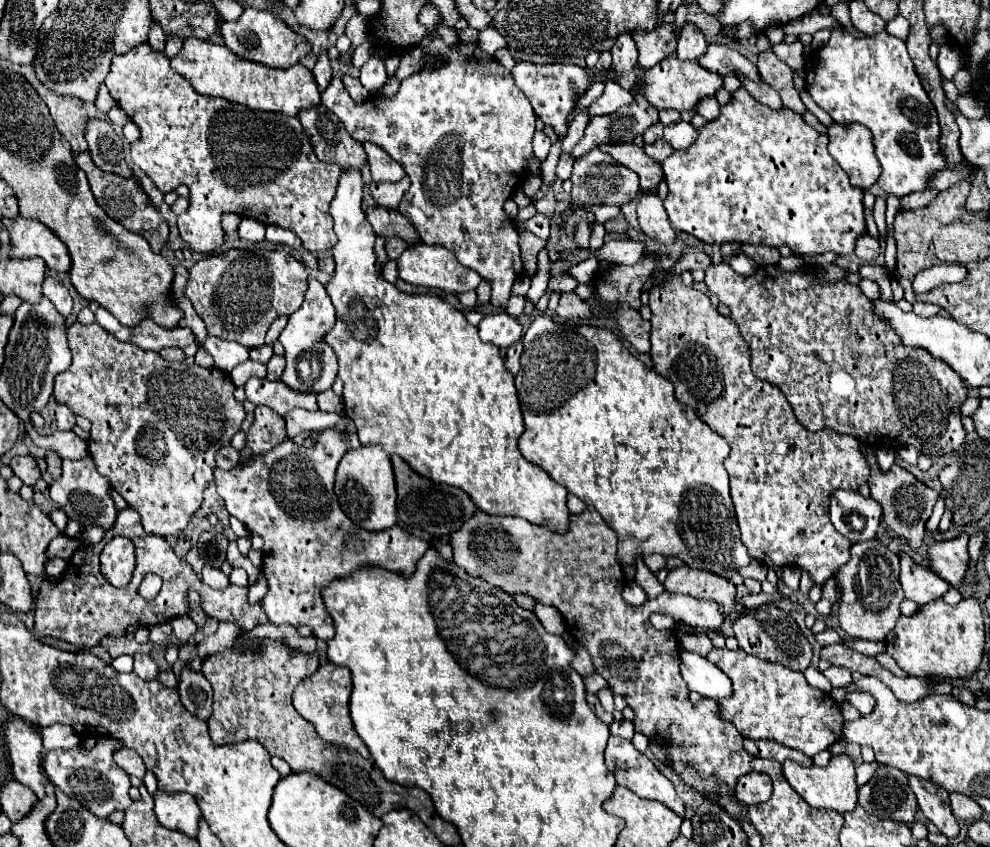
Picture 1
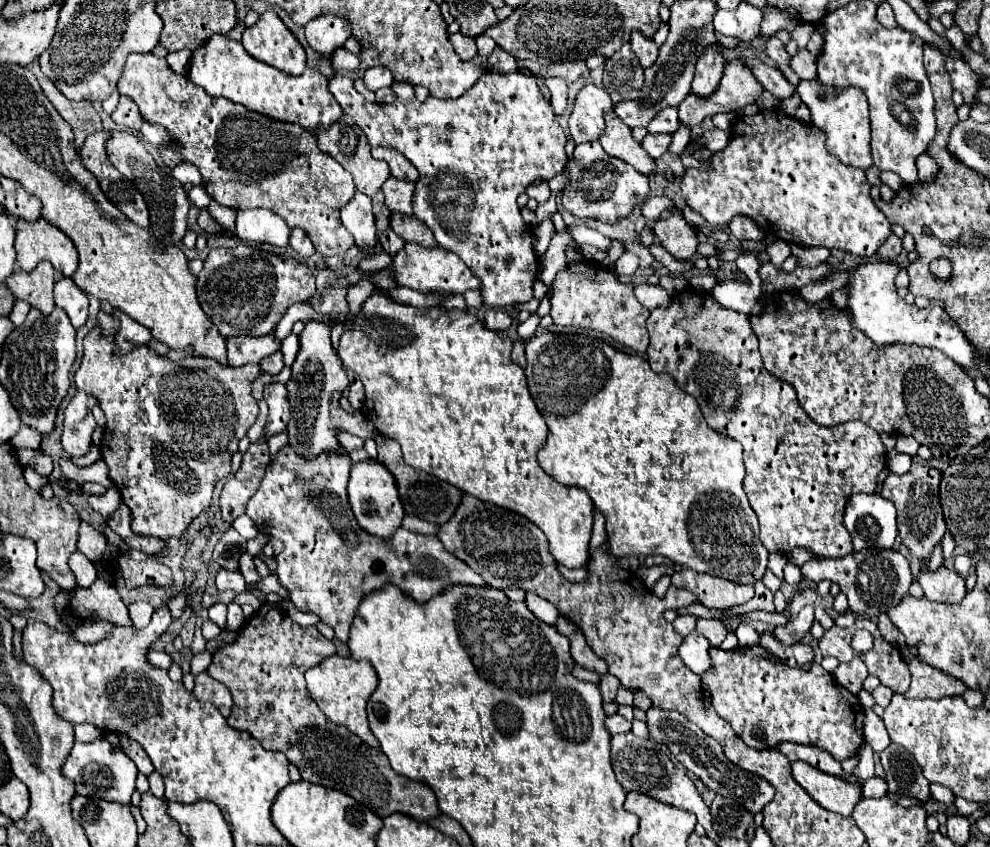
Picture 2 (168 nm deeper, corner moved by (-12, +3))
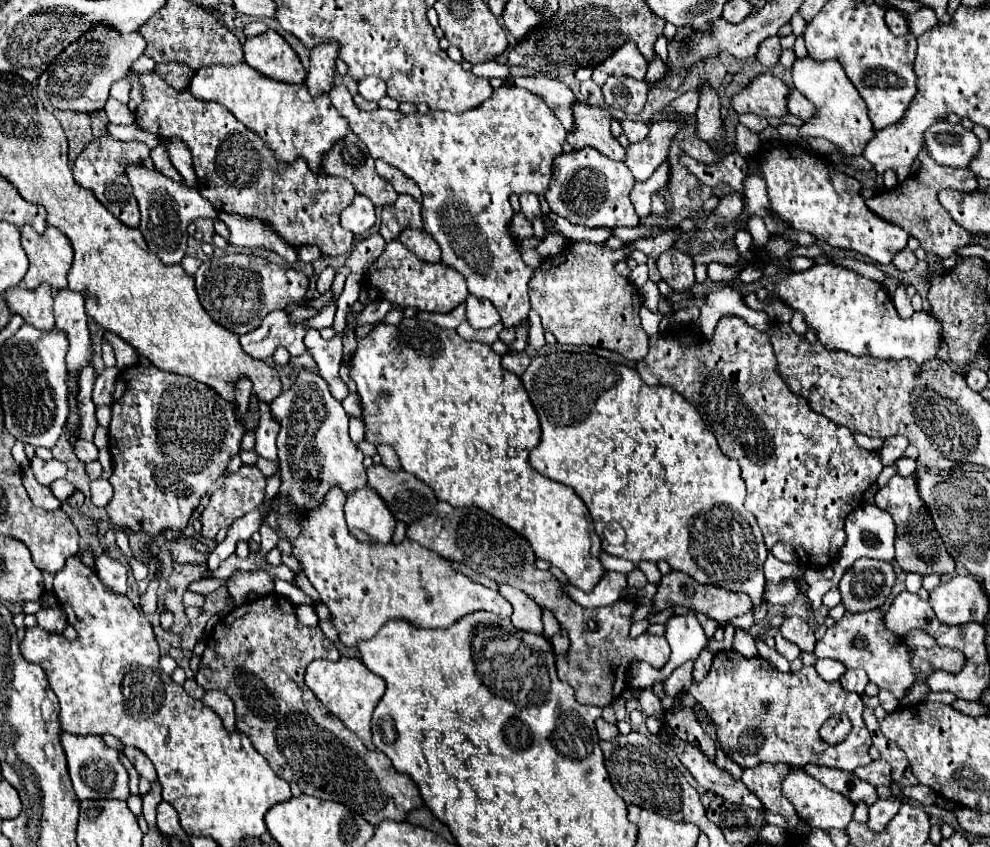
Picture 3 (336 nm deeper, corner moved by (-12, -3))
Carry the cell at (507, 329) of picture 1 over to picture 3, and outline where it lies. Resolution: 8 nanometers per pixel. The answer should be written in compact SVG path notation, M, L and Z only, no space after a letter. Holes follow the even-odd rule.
M468 295L466 297L466 319L474 329L488 329L500 321L500 315L488 299L478 299L474 295Z

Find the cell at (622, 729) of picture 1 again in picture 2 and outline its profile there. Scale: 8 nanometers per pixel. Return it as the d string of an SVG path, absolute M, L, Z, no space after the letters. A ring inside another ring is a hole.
M612 715L612 717L608 717L608 719L606 719L606 727L608 727L608 731L610 731L612 735L632 731L632 723L630 723L628 719L620 717L620 715Z

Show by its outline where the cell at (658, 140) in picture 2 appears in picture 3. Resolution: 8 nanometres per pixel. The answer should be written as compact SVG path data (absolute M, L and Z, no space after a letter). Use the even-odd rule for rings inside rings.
M622 119L620 125L622 125L622 131L624 131L624 135L628 137L630 143L642 141L642 139L648 135L648 125L646 125L646 123L630 121L630 119Z

